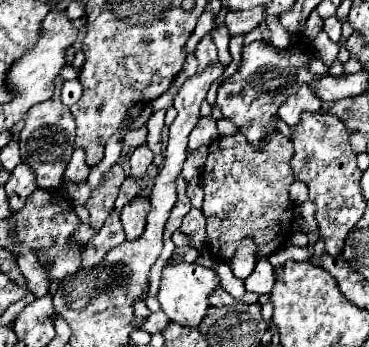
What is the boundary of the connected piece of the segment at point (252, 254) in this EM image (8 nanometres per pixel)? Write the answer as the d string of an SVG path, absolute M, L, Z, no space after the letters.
M241 242L237 248L237 254L234 254L229 266L236 278L245 280L254 270L255 264L258 262L257 248L253 246L253 242Z

